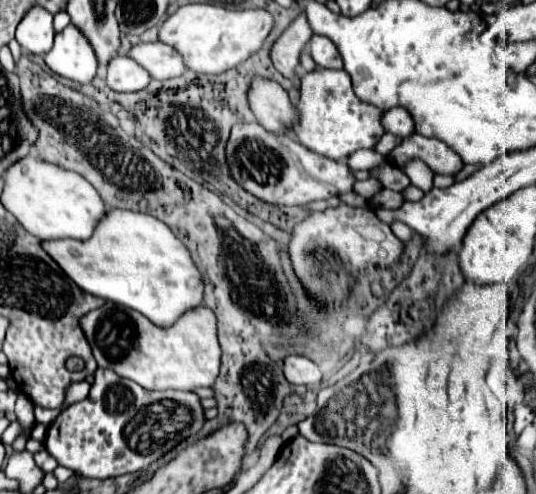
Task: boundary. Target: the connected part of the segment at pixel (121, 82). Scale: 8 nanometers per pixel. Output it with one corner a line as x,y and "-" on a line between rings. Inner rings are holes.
115,56
107,64
105,84
115,92
137,92
149,84
149,74
137,66
129,56

